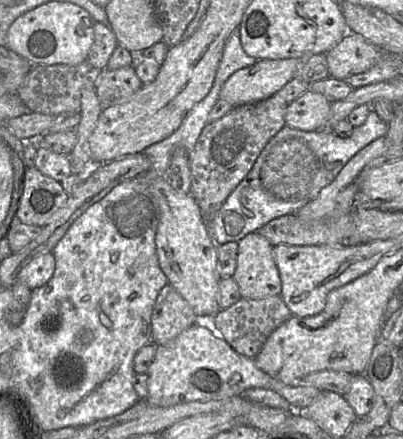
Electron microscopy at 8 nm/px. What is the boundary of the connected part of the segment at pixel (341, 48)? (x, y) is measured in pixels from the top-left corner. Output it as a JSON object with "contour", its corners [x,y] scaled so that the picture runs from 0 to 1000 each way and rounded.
{"contour":[[[861,75],[809,121],[821,178],[859,182],[931,148],[955,118],[881,75]]]}

